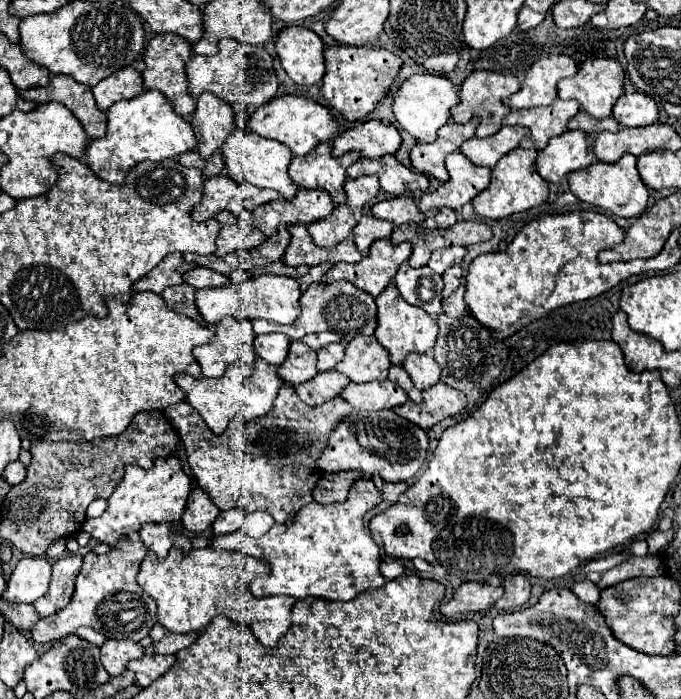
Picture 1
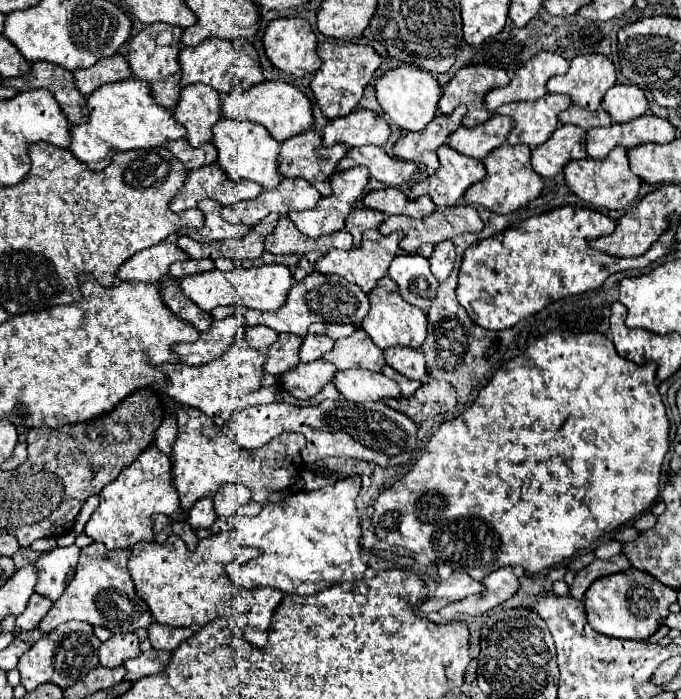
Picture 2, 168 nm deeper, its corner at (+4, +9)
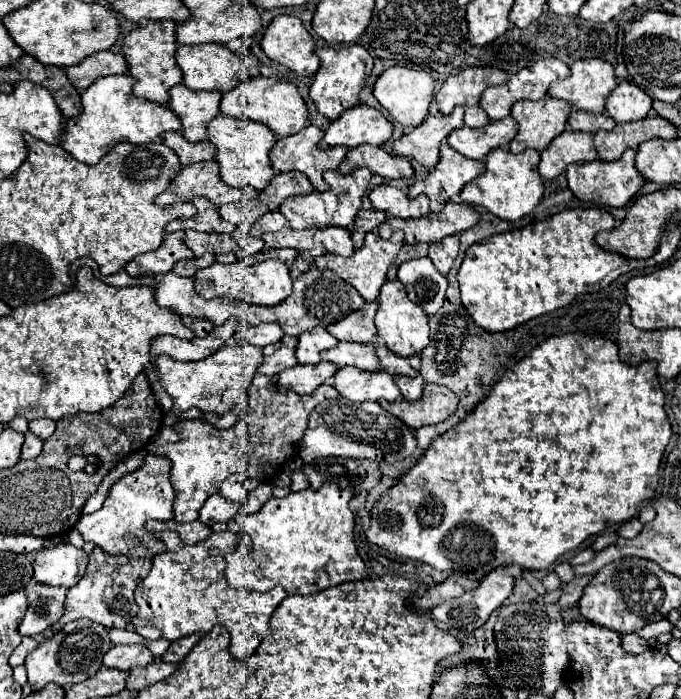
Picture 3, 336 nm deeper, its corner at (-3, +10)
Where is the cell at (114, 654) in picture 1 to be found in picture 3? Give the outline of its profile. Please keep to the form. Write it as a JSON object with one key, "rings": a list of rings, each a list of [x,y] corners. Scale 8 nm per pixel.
{"rings":[[[144,644],[130,646],[112,646],[108,654],[104,654],[104,666],[128,672],[134,666],[148,666],[154,660],[152,652]]]}

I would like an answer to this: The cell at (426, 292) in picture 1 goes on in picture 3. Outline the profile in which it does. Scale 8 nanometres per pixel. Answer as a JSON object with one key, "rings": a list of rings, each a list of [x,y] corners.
{"rings":[[[416,258],[400,264],[398,280],[406,286],[408,298],[426,314],[432,316],[442,308],[448,280],[436,270],[430,258]]]}

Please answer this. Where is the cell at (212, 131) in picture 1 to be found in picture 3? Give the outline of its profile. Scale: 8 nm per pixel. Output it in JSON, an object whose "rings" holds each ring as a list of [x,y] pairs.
{"rings":[[[184,84],[172,88],[168,108],[180,118],[182,136],[188,142],[206,138],[206,124],[220,114],[220,98],[220,92],[194,92]]]}

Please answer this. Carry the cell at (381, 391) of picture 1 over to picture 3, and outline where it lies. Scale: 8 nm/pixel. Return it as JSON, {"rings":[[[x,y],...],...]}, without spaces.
{"rings":[[[352,366],[338,368],[334,374],[334,388],[352,402],[364,400],[388,400],[396,402],[400,390],[394,384],[392,376],[386,372],[364,372]]]}

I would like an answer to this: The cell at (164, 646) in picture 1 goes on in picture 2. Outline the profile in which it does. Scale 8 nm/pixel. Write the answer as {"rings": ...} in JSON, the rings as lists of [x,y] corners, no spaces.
{"rings":[[[153,623],[147,629],[147,633],[149,633],[151,645],[159,651],[173,651],[181,641],[185,641],[187,637],[193,635],[193,631],[187,629],[187,627],[177,629],[177,627],[165,627],[165,625],[159,625],[159,623]]]}

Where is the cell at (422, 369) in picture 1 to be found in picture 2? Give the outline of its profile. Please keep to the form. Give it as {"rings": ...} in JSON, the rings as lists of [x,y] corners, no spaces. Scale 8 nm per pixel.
{"rings":[[[391,347],[385,351],[385,361],[393,369],[397,369],[401,375],[409,379],[423,381],[427,377],[427,365],[425,365],[425,353],[421,349],[413,347]]]}

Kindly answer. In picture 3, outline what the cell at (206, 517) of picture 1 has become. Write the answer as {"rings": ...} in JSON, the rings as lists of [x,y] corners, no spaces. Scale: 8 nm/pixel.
{"rings":[[[212,494],[202,510],[200,510],[200,520],[206,524],[206,526],[212,526],[214,522],[228,522],[234,514],[238,514],[242,506],[236,504],[236,502],[228,502],[222,494]]]}

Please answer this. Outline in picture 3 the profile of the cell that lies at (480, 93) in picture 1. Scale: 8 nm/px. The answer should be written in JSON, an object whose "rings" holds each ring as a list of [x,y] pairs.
{"rings":[[[464,68],[454,76],[448,76],[442,88],[436,92],[436,104],[440,114],[450,114],[454,106],[464,106],[464,124],[468,128],[486,126],[490,120],[480,108],[480,96],[488,86],[508,82],[508,74],[500,68]]]}

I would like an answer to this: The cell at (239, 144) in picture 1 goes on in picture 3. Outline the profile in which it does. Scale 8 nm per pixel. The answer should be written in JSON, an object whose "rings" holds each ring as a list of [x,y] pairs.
{"rings":[[[218,114],[208,126],[208,140],[216,146],[216,162],[220,166],[220,180],[228,186],[242,188],[252,186],[256,190],[264,190],[274,176],[274,170],[268,160],[268,152],[272,150],[276,138],[268,126],[262,126],[252,120],[234,120],[230,116]]]}

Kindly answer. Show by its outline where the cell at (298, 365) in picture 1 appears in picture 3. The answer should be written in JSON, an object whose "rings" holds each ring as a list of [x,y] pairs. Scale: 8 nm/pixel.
{"rings":[[[282,336],[276,344],[264,346],[262,348],[262,364],[256,368],[258,374],[266,374],[266,376],[274,376],[286,368],[292,368],[298,364],[296,360],[296,344],[298,338],[292,336]]]}

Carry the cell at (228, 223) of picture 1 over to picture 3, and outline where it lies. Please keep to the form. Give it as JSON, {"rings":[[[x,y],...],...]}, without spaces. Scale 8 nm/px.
{"rings":[[[196,198],[192,200],[192,204],[196,206],[196,216],[188,220],[188,228],[200,230],[200,232],[234,232],[234,224],[228,224],[226,220],[220,218],[218,208],[206,200],[206,198]]]}

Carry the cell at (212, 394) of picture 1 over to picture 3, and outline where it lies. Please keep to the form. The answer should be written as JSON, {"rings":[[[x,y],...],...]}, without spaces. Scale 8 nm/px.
{"rings":[[[226,344],[216,354],[198,362],[178,362],[166,354],[160,356],[156,360],[160,382],[174,402],[172,410],[164,416],[164,424],[172,426],[180,418],[180,414],[192,406],[200,408],[202,412],[212,412],[212,414],[222,416],[248,390],[260,362],[262,362],[262,350],[256,346],[248,346],[248,344],[246,346]]]}

